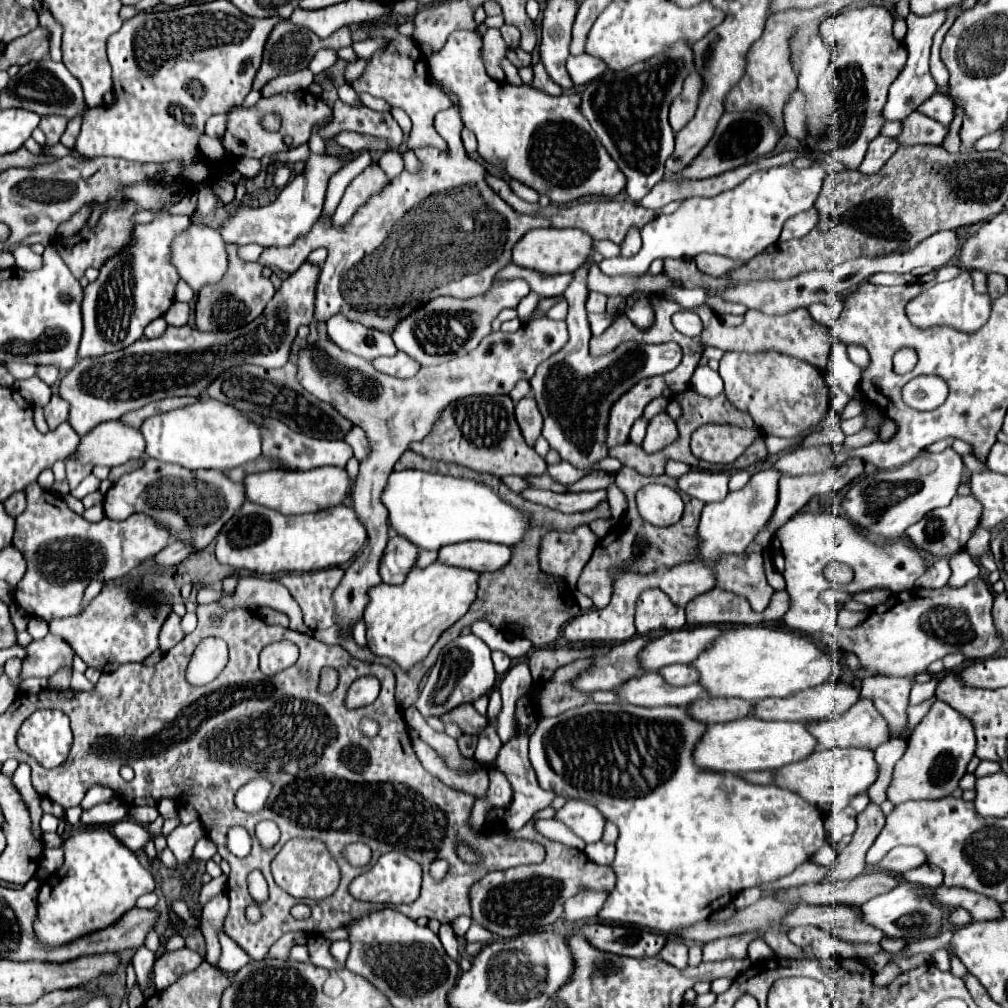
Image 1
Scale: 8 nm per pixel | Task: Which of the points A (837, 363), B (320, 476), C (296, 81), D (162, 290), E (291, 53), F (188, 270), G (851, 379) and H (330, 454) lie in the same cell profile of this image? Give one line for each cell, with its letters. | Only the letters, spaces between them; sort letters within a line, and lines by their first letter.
A G
B
C
D
E
F
H

